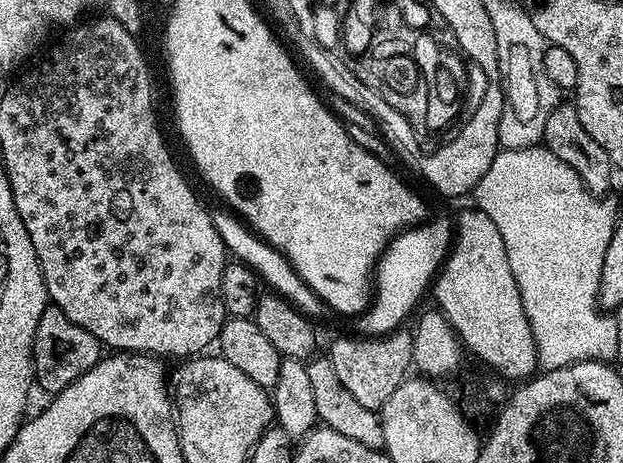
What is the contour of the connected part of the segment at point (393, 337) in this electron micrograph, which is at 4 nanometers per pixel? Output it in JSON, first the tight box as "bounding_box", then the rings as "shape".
{"bounding_box":[329,329,413,411],"shape":[[[406,329],[394,330],[379,338],[352,337],[353,339],[335,339],[331,343],[329,358],[337,373],[337,381],[353,393],[353,397],[365,409],[379,411],[393,397],[397,385],[408,378],[413,364],[413,334]]]}

